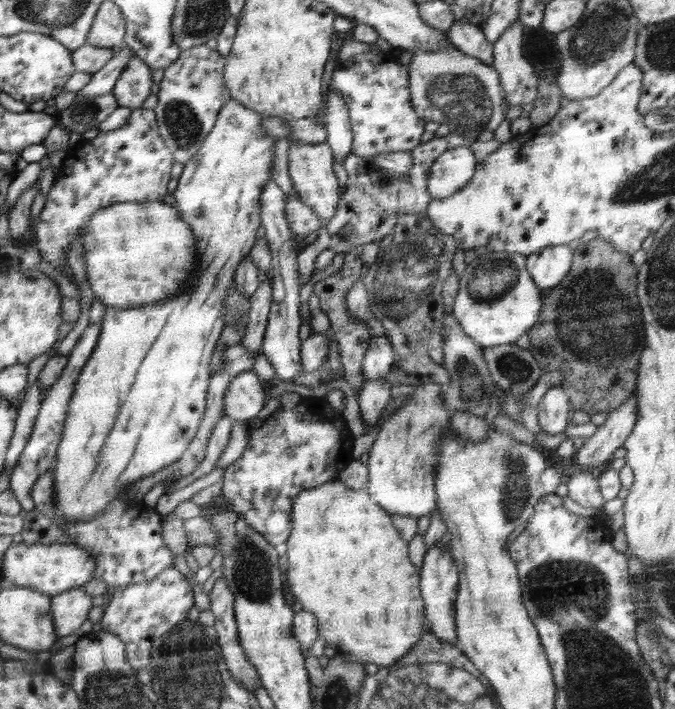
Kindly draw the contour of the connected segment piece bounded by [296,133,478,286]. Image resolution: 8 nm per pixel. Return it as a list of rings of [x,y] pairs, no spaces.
[[[450,133],[442,138],[434,137],[411,150],[414,162],[410,164],[406,174],[396,174],[396,172],[380,169],[371,159],[363,159],[354,153],[348,154],[348,158],[342,164],[333,160],[334,172],[340,188],[340,202],[334,217],[318,230],[318,236],[314,242],[301,249],[296,258],[298,259],[300,286],[310,280],[316,269],[315,262],[320,252],[334,250],[336,253],[346,253],[350,252],[352,248],[364,246],[370,242],[376,242],[384,247],[399,216],[402,214],[427,214],[428,204],[432,202],[432,197],[428,193],[426,182],[434,161],[450,148],[472,145],[477,141],[478,138],[467,138]]]

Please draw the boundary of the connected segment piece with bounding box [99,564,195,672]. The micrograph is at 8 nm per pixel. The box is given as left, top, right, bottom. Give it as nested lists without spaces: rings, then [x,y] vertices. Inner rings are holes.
[[[174,567],[166,568],[162,573],[158,573],[154,579],[146,583],[130,583],[123,589],[118,588],[99,613],[101,619],[100,630],[113,632],[126,647],[126,656],[130,666],[137,672],[142,668],[147,668],[150,664],[151,650],[153,642],[160,636],[164,636],[170,632],[170,628],[174,628],[176,624],[182,623],[188,618],[189,610],[194,606],[194,594],[192,593],[192,584],[188,582],[186,577]]]

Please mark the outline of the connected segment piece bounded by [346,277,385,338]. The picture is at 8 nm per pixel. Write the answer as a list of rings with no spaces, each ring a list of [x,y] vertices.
[[[364,277],[358,278],[356,284],[348,290],[346,294],[346,307],[348,307],[348,315],[352,315],[352,321],[364,321],[370,327],[371,338],[376,336],[384,336],[384,327],[377,322],[377,319],[370,315],[368,310],[368,295],[364,288]]]

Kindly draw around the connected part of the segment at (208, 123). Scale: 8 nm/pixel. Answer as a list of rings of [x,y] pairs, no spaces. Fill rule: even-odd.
[[[205,44],[182,51],[180,56],[164,69],[157,93],[158,103],[153,109],[160,137],[178,164],[186,164],[194,156],[215,125],[220,109],[231,100],[224,84],[223,70],[226,57]]]

